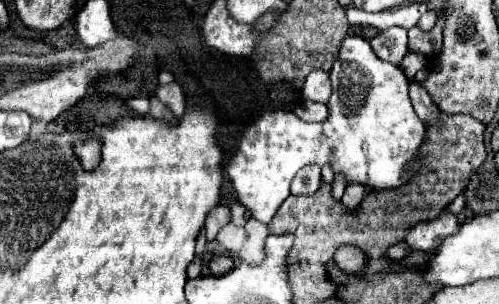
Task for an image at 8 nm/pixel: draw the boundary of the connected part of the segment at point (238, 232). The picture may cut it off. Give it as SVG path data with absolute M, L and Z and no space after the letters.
M227 223L227 225L223 225L221 229L219 229L219 233L217 233L217 241L227 249L227 251L231 251L231 253L239 253L241 251L241 247L243 247L243 243L245 243L245 229L243 227L237 227L237 225L233 225L233 223Z

